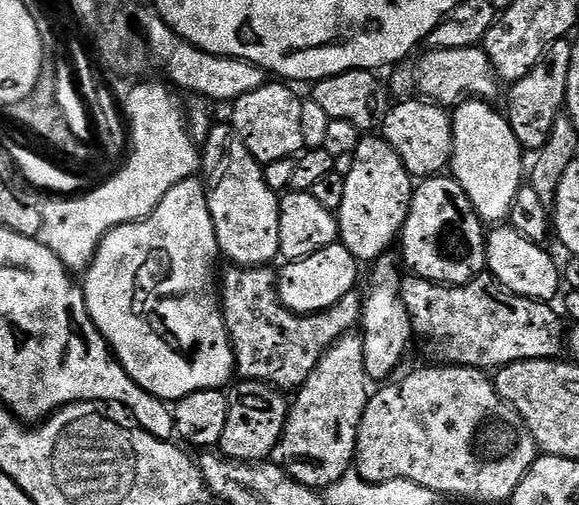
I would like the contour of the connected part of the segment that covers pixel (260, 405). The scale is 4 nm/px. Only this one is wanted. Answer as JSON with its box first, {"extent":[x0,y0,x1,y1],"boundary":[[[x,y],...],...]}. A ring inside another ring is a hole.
{"extent":[218,380,289,464],"boundary":[[[239,380],[226,391],[226,396],[229,400],[229,415],[218,445],[220,453],[248,464],[268,459],[276,451],[287,422],[289,404],[283,400],[284,391],[276,390],[263,382]]]}

